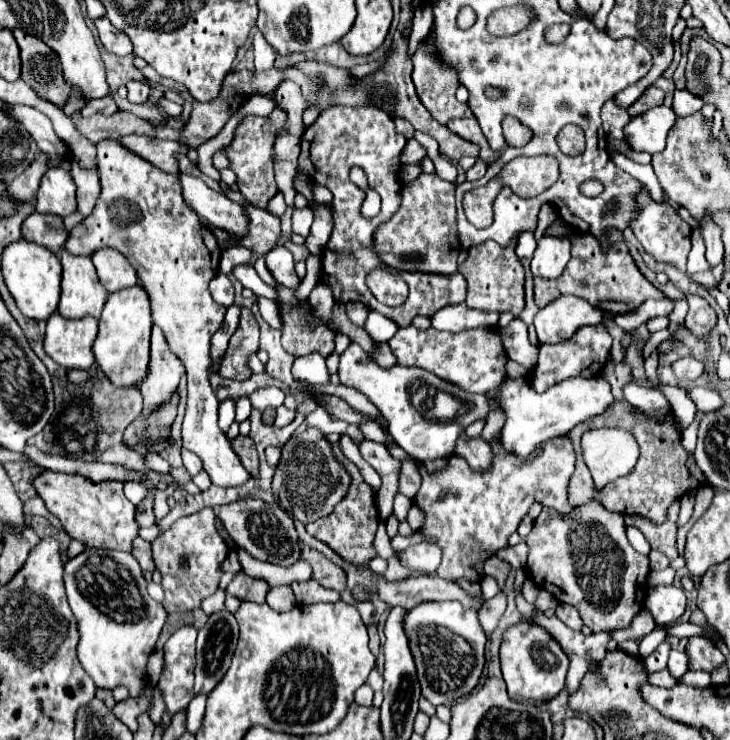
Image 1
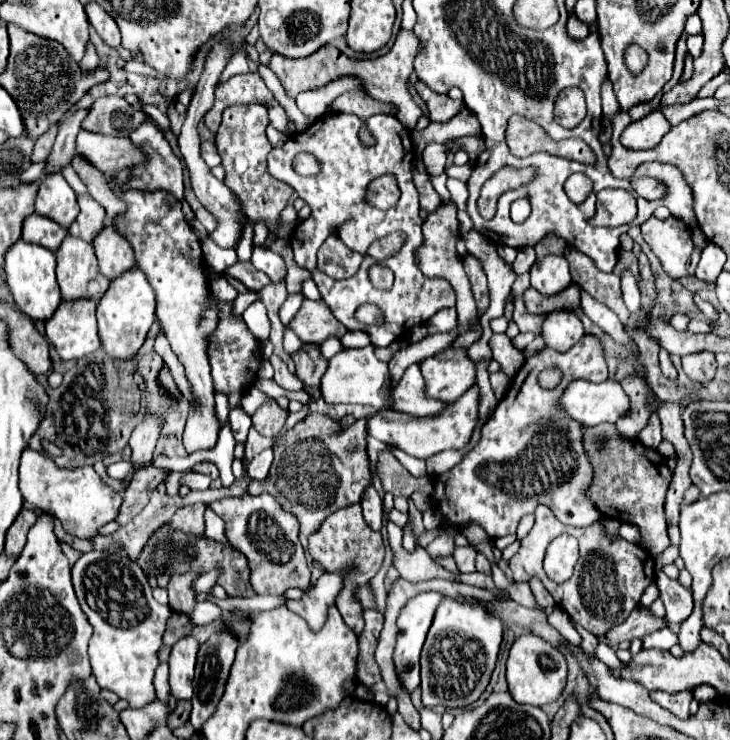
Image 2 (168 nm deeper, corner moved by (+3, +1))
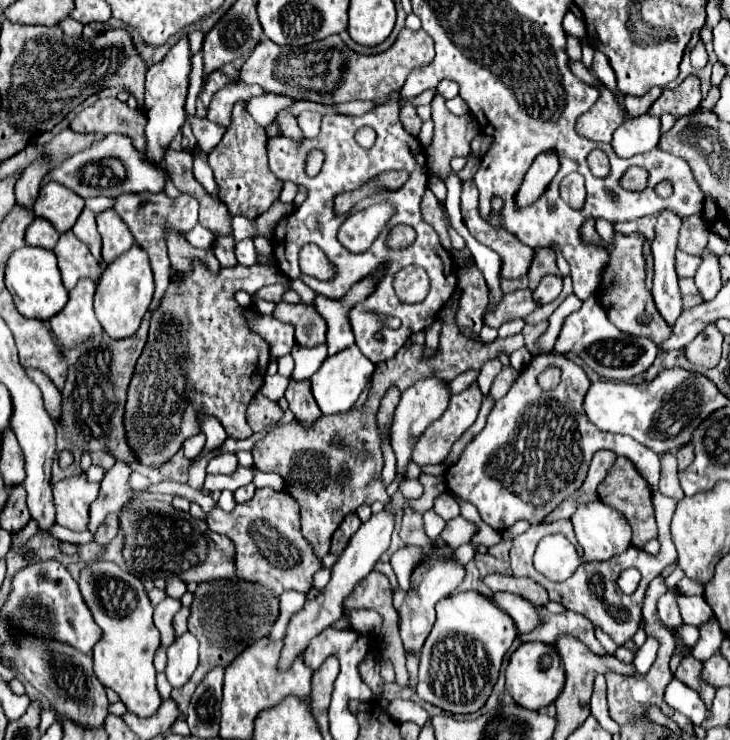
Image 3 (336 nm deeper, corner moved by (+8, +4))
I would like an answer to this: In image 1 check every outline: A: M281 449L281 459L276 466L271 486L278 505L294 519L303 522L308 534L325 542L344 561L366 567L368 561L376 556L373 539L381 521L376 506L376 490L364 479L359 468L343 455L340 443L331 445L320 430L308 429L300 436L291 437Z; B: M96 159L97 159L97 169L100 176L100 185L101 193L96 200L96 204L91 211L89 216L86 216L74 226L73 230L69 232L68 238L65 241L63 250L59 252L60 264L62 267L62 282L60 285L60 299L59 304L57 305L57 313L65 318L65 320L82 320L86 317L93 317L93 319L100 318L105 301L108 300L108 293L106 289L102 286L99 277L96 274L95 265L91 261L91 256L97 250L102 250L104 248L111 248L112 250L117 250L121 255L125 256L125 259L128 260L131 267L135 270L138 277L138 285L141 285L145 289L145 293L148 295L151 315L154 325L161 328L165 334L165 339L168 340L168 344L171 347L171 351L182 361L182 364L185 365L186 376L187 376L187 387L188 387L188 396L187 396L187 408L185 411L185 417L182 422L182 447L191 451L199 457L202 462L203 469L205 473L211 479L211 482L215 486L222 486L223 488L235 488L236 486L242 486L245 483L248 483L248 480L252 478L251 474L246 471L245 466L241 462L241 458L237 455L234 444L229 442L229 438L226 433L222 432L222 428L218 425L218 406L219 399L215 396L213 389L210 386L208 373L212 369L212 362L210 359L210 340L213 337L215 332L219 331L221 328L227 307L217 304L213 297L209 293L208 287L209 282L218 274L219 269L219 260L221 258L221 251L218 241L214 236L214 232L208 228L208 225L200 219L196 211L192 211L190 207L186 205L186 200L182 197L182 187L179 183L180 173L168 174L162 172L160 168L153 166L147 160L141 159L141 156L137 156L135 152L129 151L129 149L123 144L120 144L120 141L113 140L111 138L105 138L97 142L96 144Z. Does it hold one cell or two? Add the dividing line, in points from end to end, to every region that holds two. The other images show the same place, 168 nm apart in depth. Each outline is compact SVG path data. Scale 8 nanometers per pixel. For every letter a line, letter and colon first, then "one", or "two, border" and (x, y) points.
A: two, border (332, 445), (332, 455), (349, 477), (346, 494), (329, 513), (305, 524)
B: two, border (63, 250), (65, 249), (75, 255), (88, 255), (90, 257)

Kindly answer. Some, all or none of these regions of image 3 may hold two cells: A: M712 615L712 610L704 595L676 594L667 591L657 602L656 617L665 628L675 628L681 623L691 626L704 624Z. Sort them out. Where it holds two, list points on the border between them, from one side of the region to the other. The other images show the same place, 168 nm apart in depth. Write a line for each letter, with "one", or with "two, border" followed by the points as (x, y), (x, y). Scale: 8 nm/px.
A: two, border (677, 594), (674, 598), (682, 622)

